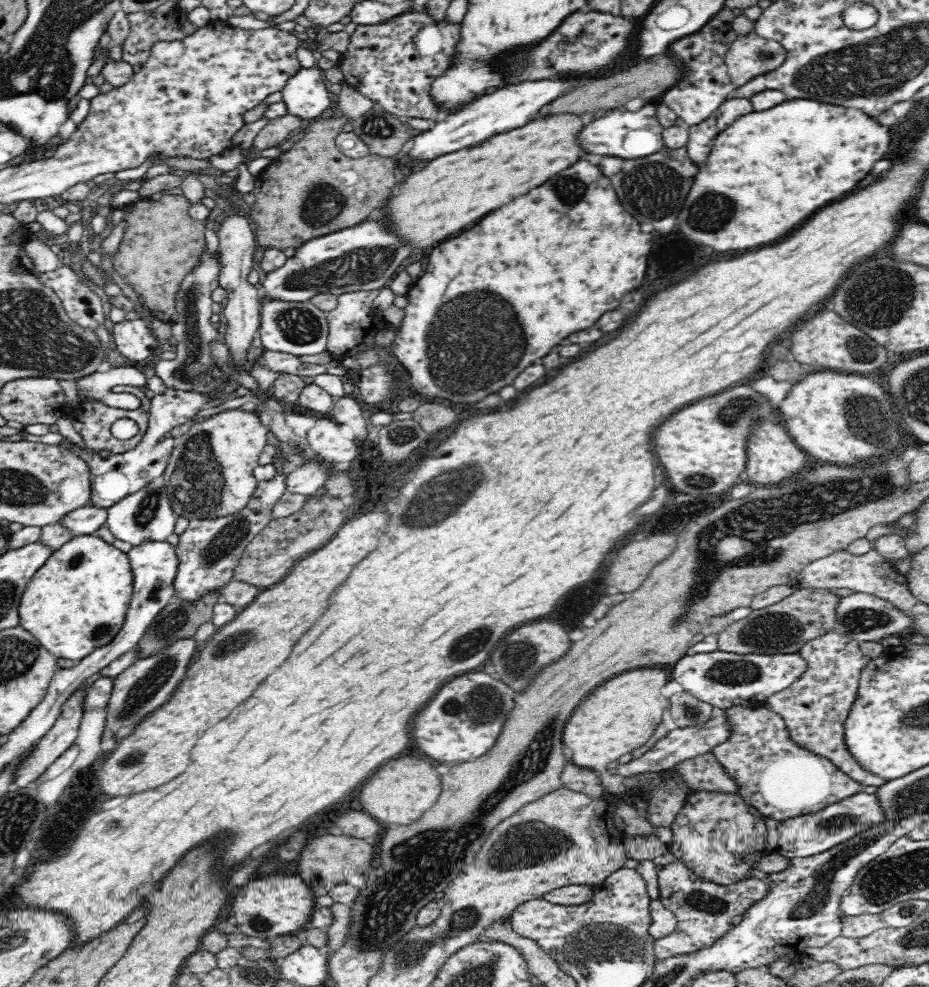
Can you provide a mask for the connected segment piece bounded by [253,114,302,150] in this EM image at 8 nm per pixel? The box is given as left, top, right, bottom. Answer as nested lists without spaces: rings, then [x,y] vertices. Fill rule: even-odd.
[[[292,114],[270,119],[270,122],[254,138],[253,145],[258,150],[268,150],[268,148],[274,148],[274,146],[278,147],[280,142],[287,140],[298,132],[300,126],[302,126],[302,118]]]

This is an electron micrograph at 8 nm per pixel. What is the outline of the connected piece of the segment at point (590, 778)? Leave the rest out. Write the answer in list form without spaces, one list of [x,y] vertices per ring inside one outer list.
[[[573,763],[564,766],[564,772],[562,772],[562,788],[582,792],[592,798],[600,798],[600,796],[606,795],[600,782],[599,772],[579,767]]]

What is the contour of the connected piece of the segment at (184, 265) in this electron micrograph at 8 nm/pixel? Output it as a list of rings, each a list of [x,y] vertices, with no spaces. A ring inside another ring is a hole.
[[[164,193],[158,201],[139,199],[124,207],[126,226],[118,252],[114,255],[113,267],[137,294],[151,314],[166,323],[178,320],[174,296],[188,272],[199,264],[206,249],[204,240],[205,222],[190,216],[191,201],[184,195]]]

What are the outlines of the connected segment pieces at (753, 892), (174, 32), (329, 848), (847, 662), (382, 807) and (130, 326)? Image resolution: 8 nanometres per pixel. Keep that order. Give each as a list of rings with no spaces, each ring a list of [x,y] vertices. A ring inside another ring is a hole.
[[[681,861],[666,865],[658,872],[660,889],[659,900],[665,908],[672,911],[677,918],[674,932],[655,940],[655,957],[657,960],[666,960],[678,954],[692,954],[700,948],[708,948],[717,944],[724,937],[740,917],[754,904],[760,903],[769,892],[765,880],[749,877],[735,884],[714,884],[696,877],[688,866]]]
[[[174,8],[165,14],[140,10],[128,15],[130,33],[123,43],[123,58],[132,66],[148,60],[154,44],[161,41],[183,40],[198,28],[188,20],[188,12]]]
[[[326,834],[326,836],[314,838],[302,850],[302,856],[298,862],[300,878],[312,888],[320,888],[320,884],[324,888],[332,888],[334,884],[346,882],[346,878],[352,874],[366,874],[372,868],[372,858],[374,858],[374,846],[368,844],[366,840]]]
[[[834,631],[809,640],[801,646],[799,653],[808,662],[808,670],[788,689],[767,698],[762,706],[784,719],[794,743],[830,759],[842,772],[862,783],[862,788],[886,784],[886,779],[872,774],[856,762],[844,739],[844,722],[858,696],[860,673],[868,666],[871,658],[860,650],[857,640]]]
[[[398,758],[384,764],[362,788],[360,802],[364,810],[386,824],[416,822],[440,796],[440,774],[436,766],[420,758]]]
[[[141,318],[116,322],[112,332],[117,350],[132,364],[146,360],[159,346],[159,338]]]

